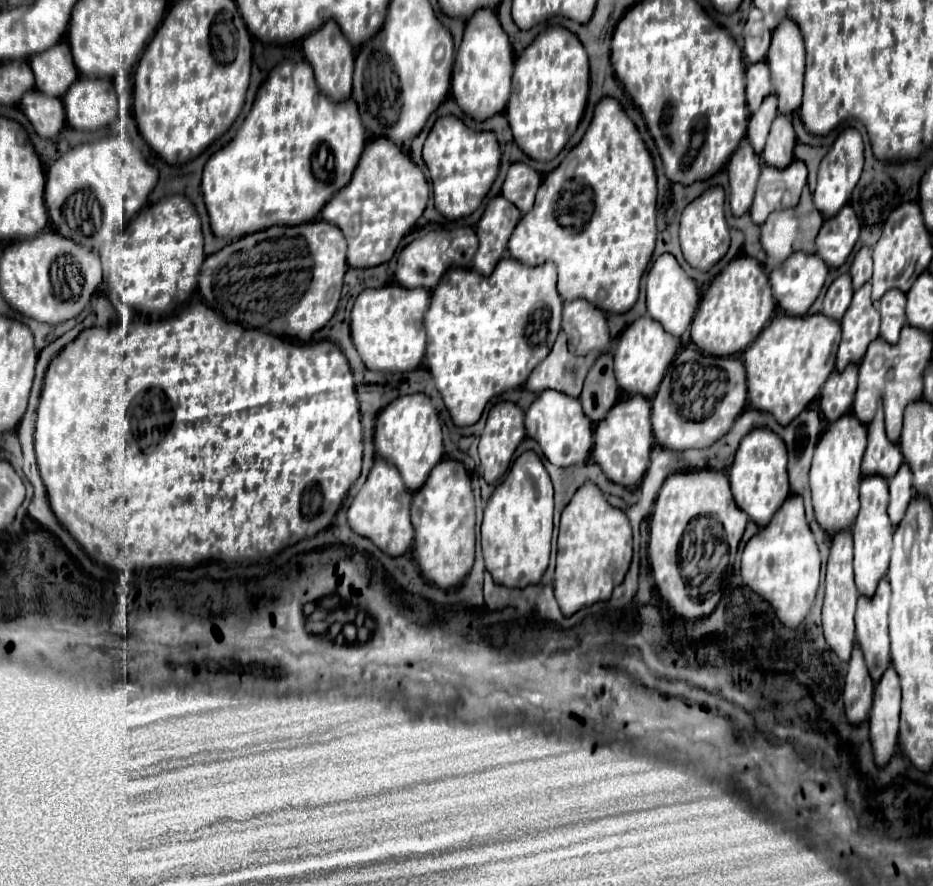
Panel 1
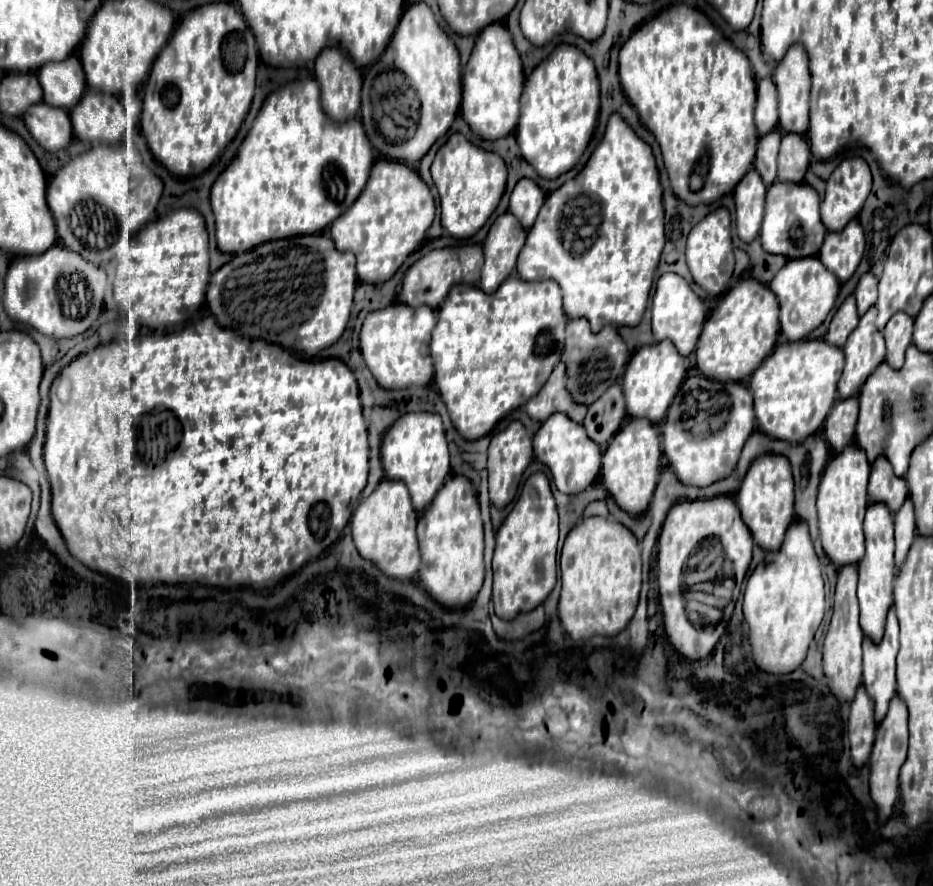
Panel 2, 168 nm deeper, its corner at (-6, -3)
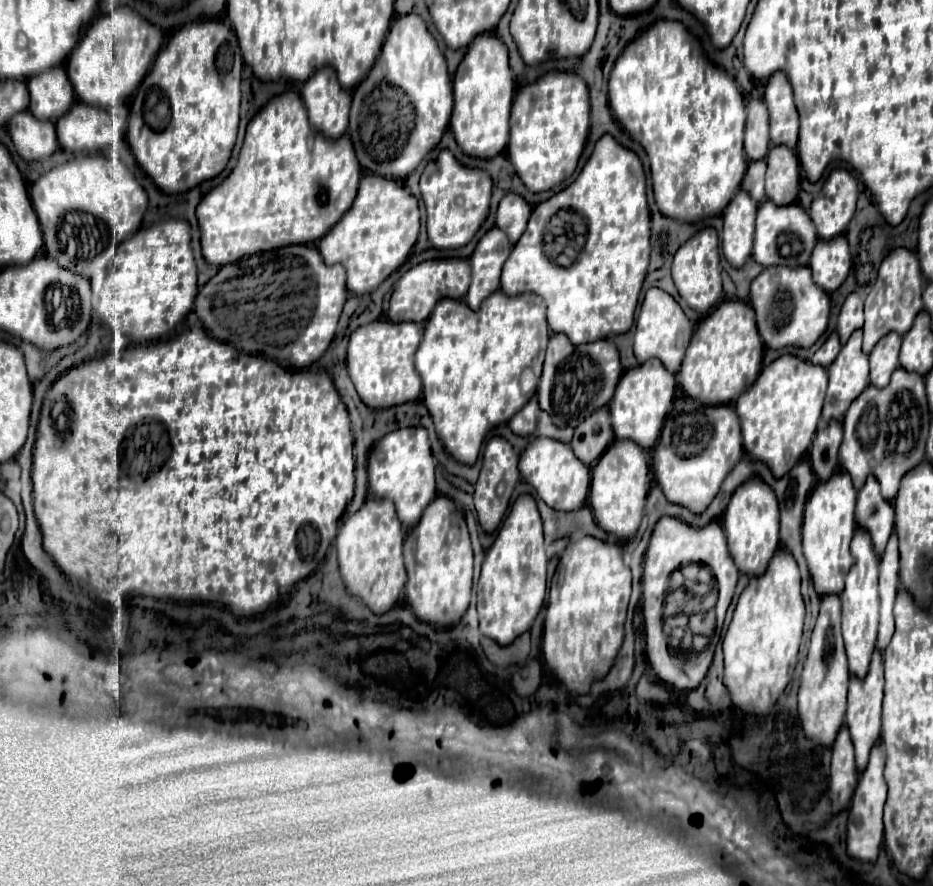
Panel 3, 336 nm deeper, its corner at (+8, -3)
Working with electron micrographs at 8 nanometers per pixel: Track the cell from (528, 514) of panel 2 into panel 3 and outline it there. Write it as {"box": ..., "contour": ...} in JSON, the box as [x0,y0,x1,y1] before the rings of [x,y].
{"box":[478,494,546,646],"contour":[[[522,494],[514,502],[482,564],[478,580],[478,614],[480,632],[486,638],[492,638],[500,646],[508,646],[532,628],[546,598],[546,562],[542,520],[536,502],[532,496]]]}

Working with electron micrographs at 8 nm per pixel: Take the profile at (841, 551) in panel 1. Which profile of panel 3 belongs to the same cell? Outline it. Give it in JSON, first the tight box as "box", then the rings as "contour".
{"box":[798,596,848,748],"contour":[[[824,596],[820,606],[820,616],[816,620],[808,658],[804,662],[800,690],[798,690],[798,716],[804,736],[818,742],[824,748],[830,748],[838,736],[838,730],[844,726],[846,714],[846,694],[848,694],[848,662],[844,652],[844,640],[840,630],[840,598]]]}

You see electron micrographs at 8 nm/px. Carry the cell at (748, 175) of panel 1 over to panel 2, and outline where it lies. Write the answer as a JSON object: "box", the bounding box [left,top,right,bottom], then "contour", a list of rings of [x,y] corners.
{"box":[734,170,766,242],"contour":[[[748,170],[748,174],[738,182],[734,190],[736,200],[736,228],[742,242],[750,242],[758,236],[762,214],[764,214],[764,194],[766,186],[756,170]]]}

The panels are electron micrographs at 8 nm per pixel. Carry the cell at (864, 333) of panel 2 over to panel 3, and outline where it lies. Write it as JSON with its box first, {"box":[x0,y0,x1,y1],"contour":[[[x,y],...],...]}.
{"box":[822,330,870,424],"contour":[[[856,330],[850,336],[850,340],[842,346],[838,358],[828,368],[828,376],[830,376],[830,384],[828,384],[828,392],[826,392],[824,410],[822,410],[824,424],[830,424],[832,420],[842,422],[844,414],[850,408],[850,404],[854,402],[854,398],[858,398],[858,394],[862,394],[862,390],[870,384],[868,382],[868,356],[862,352],[862,330]]]}

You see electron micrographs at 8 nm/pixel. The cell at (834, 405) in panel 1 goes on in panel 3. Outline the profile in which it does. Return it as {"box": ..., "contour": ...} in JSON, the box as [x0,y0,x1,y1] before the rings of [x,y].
{"box":[810,422,842,482],"contour":[[[830,422],[826,428],[816,432],[810,448],[810,462],[820,482],[826,482],[826,478],[830,478],[838,470],[840,442],[842,442],[840,422]]]}

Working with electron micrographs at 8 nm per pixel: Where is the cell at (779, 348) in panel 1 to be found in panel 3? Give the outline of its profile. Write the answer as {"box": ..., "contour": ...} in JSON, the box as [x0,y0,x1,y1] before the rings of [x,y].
{"box":[734,356,826,478],"contour":[[[782,356],[766,366],[758,380],[736,400],[734,410],[742,426],[744,450],[754,460],[766,464],[774,478],[788,474],[810,448],[820,424],[826,386],[826,368],[814,366],[796,356]]]}

